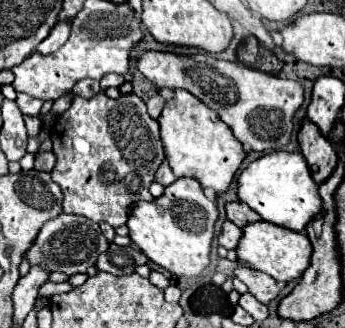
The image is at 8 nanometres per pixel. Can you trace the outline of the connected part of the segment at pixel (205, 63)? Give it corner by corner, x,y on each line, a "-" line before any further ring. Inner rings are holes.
145,51
139,59
139,71
157,87
185,89
207,107
215,109
221,121
233,129
235,139
241,141
247,151
271,153
285,149
293,133
293,117
303,105
303,85
299,81
287,79
285,75
273,77
239,63
219,61
205,53
185,57
175,53

